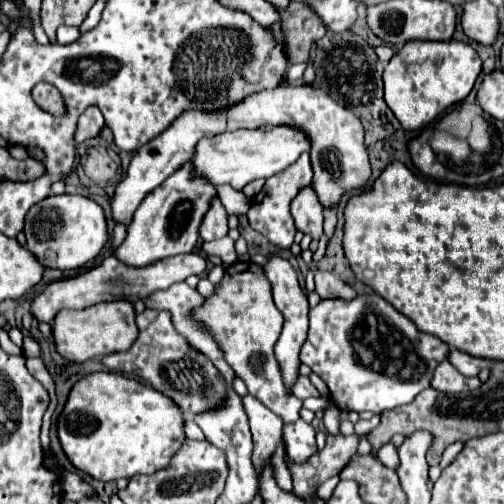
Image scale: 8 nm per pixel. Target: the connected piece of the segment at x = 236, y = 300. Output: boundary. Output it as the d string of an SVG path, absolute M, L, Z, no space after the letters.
M252 261L232 263L222 281L216 285L214 295L210 295L202 307L196 307L194 319L198 319L198 323L202 323L214 337L218 347L222 347L226 363L234 369L236 377L246 383L252 397L280 415L284 423L294 423L300 419L302 401L286 393L278 361L274 357L274 343L282 329L282 313L272 301L272 287L260 265Z

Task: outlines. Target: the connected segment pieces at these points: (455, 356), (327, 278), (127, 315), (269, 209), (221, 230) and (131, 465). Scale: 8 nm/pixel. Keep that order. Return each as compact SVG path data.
M450 349L448 353L448 361L462 373L462 375L468 375L468 377L476 377L480 373L480 369L484 367L484 361L480 357L472 357L472 355L466 355L458 349Z
M316 269L316 293L320 295L320 299L346 299L346 301L350 301L356 297L354 287L340 281L334 273L320 271L320 269Z
M106 301L86 309L62 309L52 323L56 351L72 363L84 363L114 351L126 351L138 337L134 317L134 307L128 301Z
M302 153L296 163L286 167L286 171L280 171L278 175L272 175L270 179L266 179L262 191L252 199L250 211L246 213L250 227L254 231L262 233L264 237L268 237L268 241L272 245L276 245L278 249L290 249L290 245L294 243L296 227L294 227L294 221L292 221L292 215L290 215L290 203L292 203L294 195L298 195L298 191L302 187L310 185L310 179L312 179L310 157L308 157L308 153Z
M214 199L214 203L210 205L210 211L206 213L202 225L200 225L200 237L204 241L214 241L214 239L222 239L228 235L228 215L222 207L222 203L218 199Z
M116 371L86 375L72 387L58 419L58 437L74 467L98 481L152 475L166 467L186 441L178 405L148 383Z

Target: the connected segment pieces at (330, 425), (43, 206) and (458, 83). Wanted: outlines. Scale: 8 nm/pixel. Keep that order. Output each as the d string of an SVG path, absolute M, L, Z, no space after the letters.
M336 407L326 409L326 413L324 413L324 425L326 425L328 433L332 433L332 435L338 435L338 425L340 425L338 413L340 413L340 411L338 411Z
M50 195L48 199L36 203L24 225L26 249L50 269L78 269L92 261L108 241L104 211L92 199L80 195Z
M408 41L384 69L384 99L400 125L408 131L422 129L450 105L462 101L474 87L482 61L462 41Z

